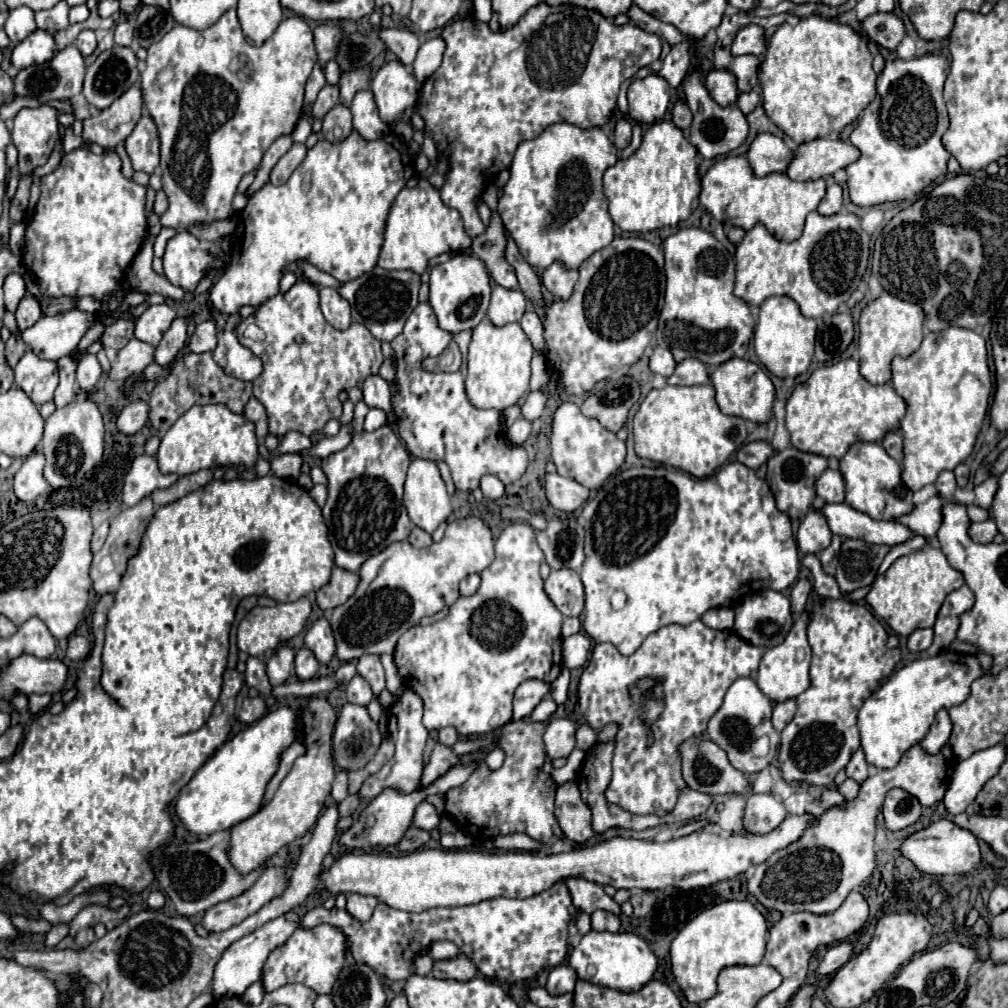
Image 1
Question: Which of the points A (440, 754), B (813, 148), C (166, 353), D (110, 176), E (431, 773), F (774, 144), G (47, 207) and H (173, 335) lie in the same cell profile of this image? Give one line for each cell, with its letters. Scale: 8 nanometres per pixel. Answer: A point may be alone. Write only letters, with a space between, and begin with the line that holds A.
A E
B
C H
D G
F

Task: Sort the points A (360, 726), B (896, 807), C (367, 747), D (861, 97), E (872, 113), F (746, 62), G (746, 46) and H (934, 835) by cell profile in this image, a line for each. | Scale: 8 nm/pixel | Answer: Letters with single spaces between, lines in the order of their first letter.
A C
B
D
E
F
G
H

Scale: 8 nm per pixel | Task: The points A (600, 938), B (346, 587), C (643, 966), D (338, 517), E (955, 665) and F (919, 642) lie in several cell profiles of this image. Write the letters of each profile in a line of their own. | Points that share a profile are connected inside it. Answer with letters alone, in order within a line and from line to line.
A C
B
D
E
F

